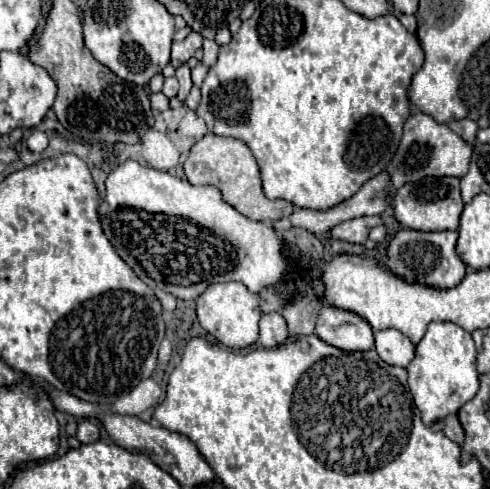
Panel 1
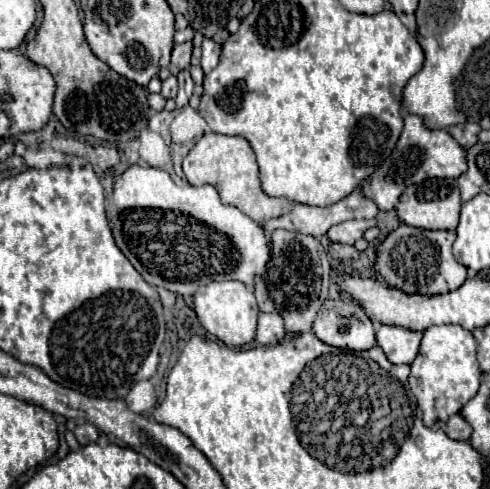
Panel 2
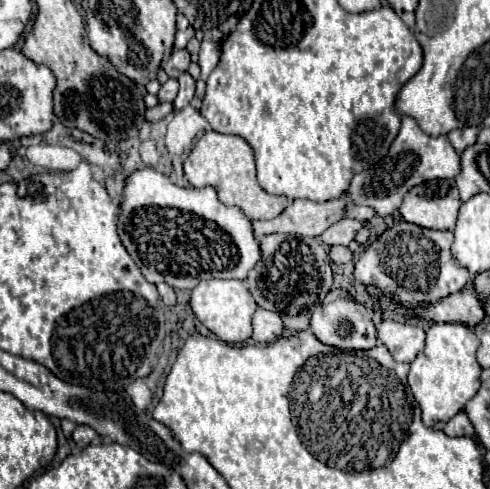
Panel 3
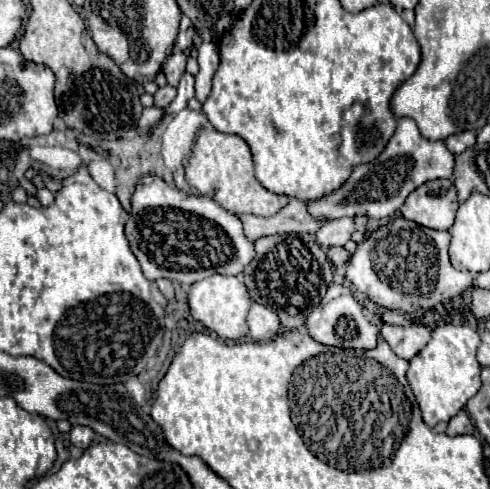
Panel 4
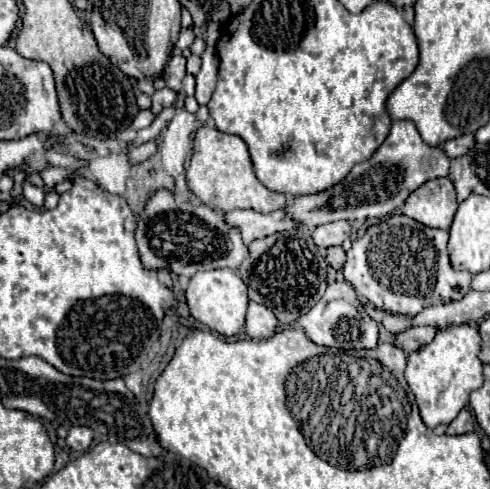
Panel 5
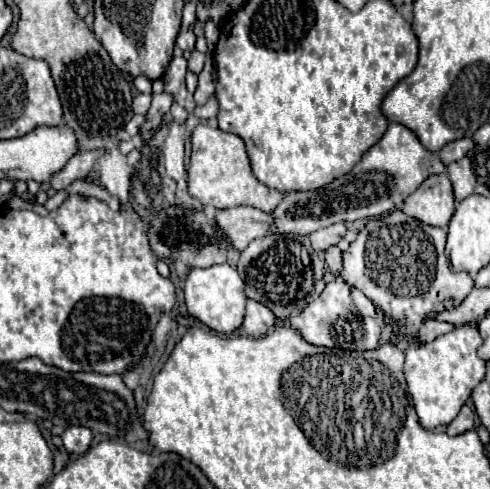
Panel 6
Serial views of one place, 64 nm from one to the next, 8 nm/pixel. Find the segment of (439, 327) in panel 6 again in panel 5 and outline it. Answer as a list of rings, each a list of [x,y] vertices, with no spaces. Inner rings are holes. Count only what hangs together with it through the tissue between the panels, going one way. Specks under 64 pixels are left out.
[[[414,326],[414,328],[408,328],[406,332],[400,332],[396,344],[398,344],[406,354],[410,354],[412,350],[416,350],[416,348],[432,342],[438,330],[440,330],[438,326]]]

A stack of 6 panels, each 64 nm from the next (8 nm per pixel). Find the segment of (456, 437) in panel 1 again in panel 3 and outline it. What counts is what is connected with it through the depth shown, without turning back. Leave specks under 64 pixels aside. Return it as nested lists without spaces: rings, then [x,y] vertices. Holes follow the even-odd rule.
[[[458,412],[444,428],[448,436],[474,436],[474,426],[464,412]]]

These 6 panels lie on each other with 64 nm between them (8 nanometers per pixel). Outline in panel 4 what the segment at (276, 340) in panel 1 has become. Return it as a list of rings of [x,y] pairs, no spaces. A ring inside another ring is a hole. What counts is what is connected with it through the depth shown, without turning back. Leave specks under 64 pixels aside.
[[[254,302],[248,312],[248,328],[250,328],[248,336],[252,340],[266,342],[266,340],[272,340],[272,336],[276,336],[280,332],[280,320],[278,320],[276,312]]]

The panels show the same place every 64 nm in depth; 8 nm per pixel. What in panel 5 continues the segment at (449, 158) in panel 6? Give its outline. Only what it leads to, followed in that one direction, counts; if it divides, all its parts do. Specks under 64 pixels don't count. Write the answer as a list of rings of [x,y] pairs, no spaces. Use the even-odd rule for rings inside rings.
[[[464,134],[460,138],[452,138],[448,140],[442,150],[448,158],[458,158],[458,156],[464,156],[464,152],[468,152],[470,148],[474,146],[474,136],[472,134]]]

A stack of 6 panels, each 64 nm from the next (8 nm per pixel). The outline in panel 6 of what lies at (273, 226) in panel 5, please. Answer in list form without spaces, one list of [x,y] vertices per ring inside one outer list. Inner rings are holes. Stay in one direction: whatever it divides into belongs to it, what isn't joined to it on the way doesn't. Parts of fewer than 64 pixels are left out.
[[[238,206],[218,210],[214,214],[214,224],[218,226],[220,234],[230,242],[230,250],[244,250],[254,238],[266,236],[272,224],[272,216],[260,212],[256,208]]]

